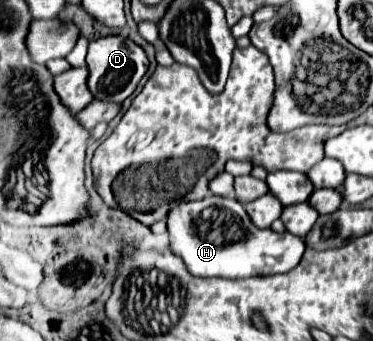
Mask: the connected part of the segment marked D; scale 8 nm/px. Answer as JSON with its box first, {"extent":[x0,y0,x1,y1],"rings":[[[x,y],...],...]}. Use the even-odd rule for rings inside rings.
{"extent":[87,35,149,105],"rings":[[[109,35],[109,37],[95,39],[89,43],[89,53],[87,53],[87,67],[89,67],[87,87],[93,99],[121,105],[139,85],[141,77],[147,71],[147,65],[149,61],[145,57],[145,51],[139,45],[135,45],[129,37]]]}

